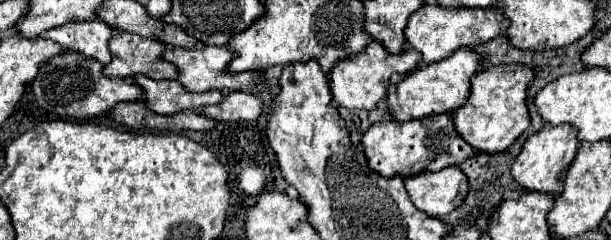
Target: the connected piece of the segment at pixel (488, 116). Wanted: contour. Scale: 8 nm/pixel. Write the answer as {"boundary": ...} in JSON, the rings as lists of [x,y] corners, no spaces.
{"boundary":[[[500,65],[488,67],[470,79],[468,101],[452,113],[456,133],[480,153],[502,153],[506,151],[518,135],[530,127],[530,117],[526,109],[526,89],[534,79],[536,71],[524,65]]]}

